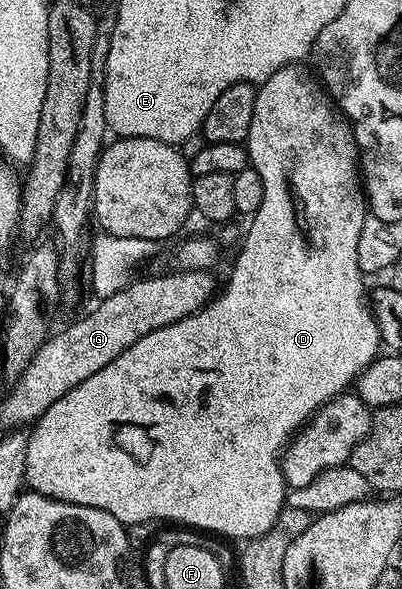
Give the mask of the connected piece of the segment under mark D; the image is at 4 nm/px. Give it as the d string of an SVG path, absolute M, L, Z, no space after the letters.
M299 63L281 67L281 71L273 71L273 75L256 88L253 123L249 123L245 144L250 168L261 175L265 199L261 199L261 207L257 207L250 218L251 226L243 237L243 246L235 257L235 266L227 282L224 285L222 282L221 288L205 307L185 319L177 319L177 323L149 331L145 339L137 339L129 351L121 351L109 367L101 367L101 371L97 371L97 375L89 375L85 383L77 383L73 391L61 395L61 399L57 399L57 403L53 403L49 411L34 422L25 451L24 482L30 492L81 507L97 507L113 515L113 519L125 527L139 525L142 521L167 521L163 523L178 523L196 531L208 529L211 533L242 539L260 537L274 527L289 492L289 486L283 479L283 450L322 405L348 392L381 353L379 324L371 311L368 290L363 290L365 274L359 269L357 261L357 243L369 206L361 180L355 134L351 131L350 121L339 112L316 74L310 68L303 68L307 67Z

